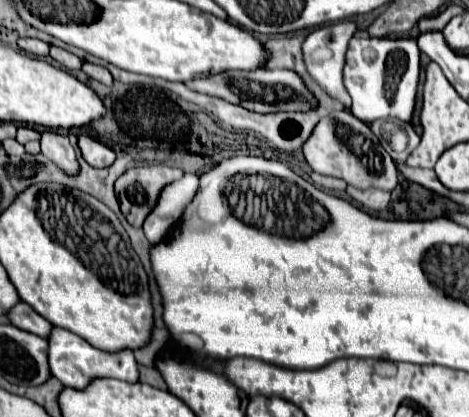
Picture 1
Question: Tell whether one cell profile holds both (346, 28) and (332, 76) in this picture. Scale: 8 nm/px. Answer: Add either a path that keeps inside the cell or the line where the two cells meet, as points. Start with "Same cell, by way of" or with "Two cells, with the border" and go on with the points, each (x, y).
Same cell, by way of (338, 52)

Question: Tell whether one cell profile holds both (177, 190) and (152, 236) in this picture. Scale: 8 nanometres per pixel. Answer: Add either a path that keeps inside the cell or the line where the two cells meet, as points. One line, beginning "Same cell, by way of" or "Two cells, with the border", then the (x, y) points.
Same cell, by way of (169, 213)

